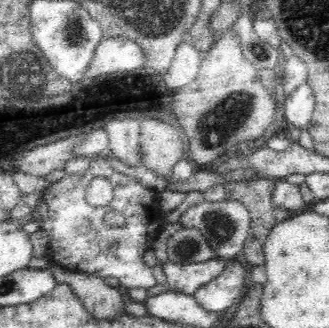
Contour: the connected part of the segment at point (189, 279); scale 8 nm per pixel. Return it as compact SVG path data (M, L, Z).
M215 257L197 264L173 264L168 261L161 266L170 290L193 295L202 286L220 276L226 268L226 263Z

